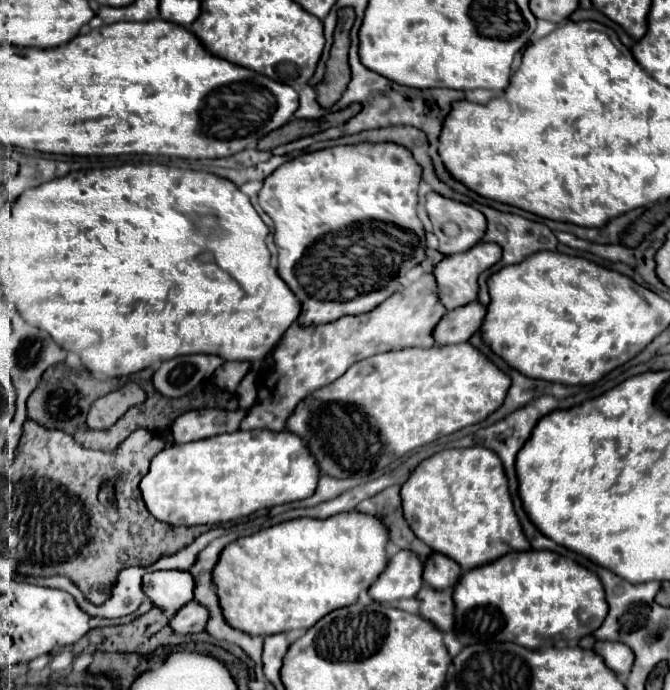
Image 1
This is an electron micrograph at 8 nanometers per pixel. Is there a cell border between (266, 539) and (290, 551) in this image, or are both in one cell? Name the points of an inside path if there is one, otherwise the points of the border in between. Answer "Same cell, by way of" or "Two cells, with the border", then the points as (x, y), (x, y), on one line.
Same cell, by way of (268, 533)

